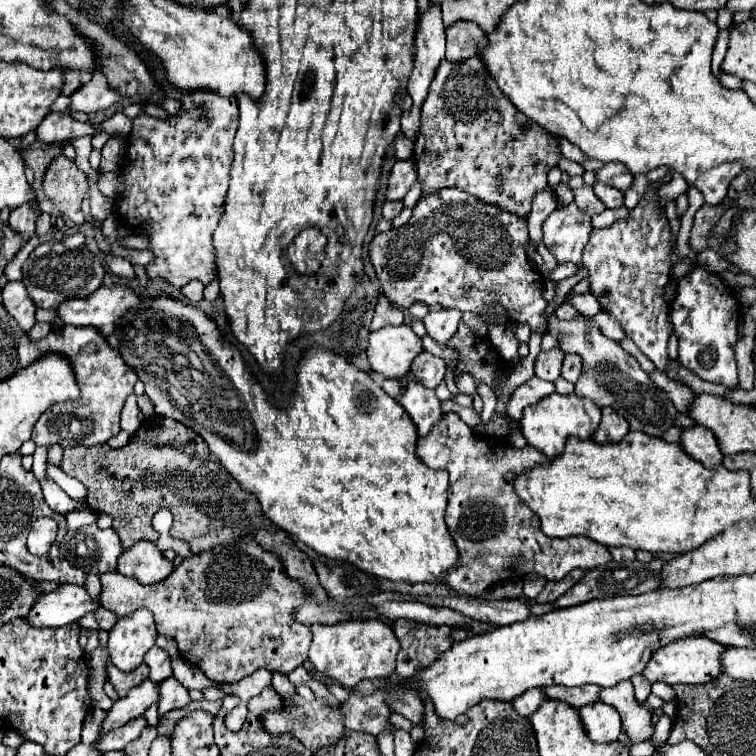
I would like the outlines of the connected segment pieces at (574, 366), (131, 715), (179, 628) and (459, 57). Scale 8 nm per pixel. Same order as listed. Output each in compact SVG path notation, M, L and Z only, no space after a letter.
M577 353L565 355L561 377L565 377L571 383L575 383L579 379L579 375L581 375L581 357L577 357Z
M147 679L147 681L143 681L139 687L131 689L125 699L115 701L113 709L107 713L105 721L101 723L101 731L99 731L93 747L97 749L97 741L99 741L101 735L105 735L105 733L109 733L109 731L125 725L127 721L143 715L145 709L147 709L149 705L153 705L153 703L157 703L157 683L153 683L153 681Z
M241 541L237 545L229 545L215 549L211 553L201 553L197 557L187 557L179 563L177 569L157 585L141 585L131 577L121 573L103 573L101 581L101 607L113 611L117 617L125 617L139 607L153 611L157 633L163 637L173 637L179 643L179 653L189 663L197 665L211 681L219 683L235 683L247 675L251 675L259 667L267 667L269 671L291 673L295 667L303 665L307 659L307 651L311 645L311 629L293 621L293 609L307 603L303 587L289 579L279 563L279 559L267 551L263 551L255 541Z
M455 21L447 29L447 59L449 61L463 61L473 55L479 55L481 49L489 45L487 35L473 25L473 21Z

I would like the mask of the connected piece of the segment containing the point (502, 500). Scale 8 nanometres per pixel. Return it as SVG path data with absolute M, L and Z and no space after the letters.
M451 411L443 417L443 421L439 421L433 427L433 431L427 437L419 439L417 455L419 459L423 459L427 467L441 467L441 469L445 467L449 471L449 503L447 503L445 523L449 525L449 531L459 549L459 561L449 571L449 577L445 581L459 595L479 595L481 591L493 587L499 581L505 581L511 577L525 577L531 573L541 575L547 581L561 581L571 569L577 569L577 567L593 569L593 567L605 565L611 559L607 547L595 543L589 537L551 539L539 529L539 517L517 497L513 489L513 479L517 473L527 471L533 465L547 459L543 453L539 453L531 445L525 445L523 449L515 449L505 439L475 437L473 429L455 411Z

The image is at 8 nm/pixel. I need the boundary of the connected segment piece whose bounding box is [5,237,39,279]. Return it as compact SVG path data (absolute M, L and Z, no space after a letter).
M33 237L23 249L21 253L17 253L17 257L13 257L13 261L9 261L9 265L5 269L9 269L9 273L5 273L7 279L19 279L21 277L21 265L25 263L25 259L29 257L29 253L39 245L39 237Z

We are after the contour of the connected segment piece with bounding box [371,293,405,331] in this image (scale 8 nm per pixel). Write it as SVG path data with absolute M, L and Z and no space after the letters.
M379 293L379 299L377 299L377 307L375 307L375 317L371 321L371 331L377 331L385 325L401 325L405 319L403 311L399 307L395 307L387 297L385 293Z

